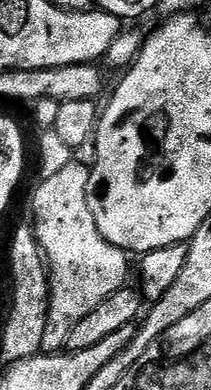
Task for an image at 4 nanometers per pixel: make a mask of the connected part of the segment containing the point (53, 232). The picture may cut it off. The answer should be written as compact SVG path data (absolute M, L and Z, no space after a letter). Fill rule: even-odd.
M73 161L66 165L54 177L43 177L39 180L36 192L32 195L31 226L36 232L36 239L40 242L40 250L44 252L48 268L48 320L46 334L42 336L41 352L55 355L65 350L70 329L82 321L82 317L89 315L97 305L102 305L110 293L122 289L129 282L128 259L129 252L118 249L98 233L98 224L94 222L94 213L90 213L90 201L86 201L86 189L90 185L90 167L86 162Z

